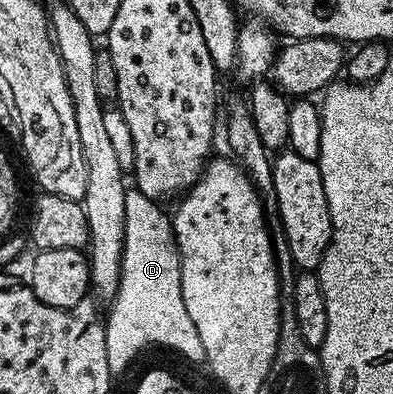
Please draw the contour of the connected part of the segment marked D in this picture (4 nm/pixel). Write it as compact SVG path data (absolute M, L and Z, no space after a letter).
M135 187L126 188L123 203L123 255L116 295L108 306L105 342L110 374L121 373L144 345L166 345L189 361L204 362L203 339L187 315L181 290L181 256L170 214Z

